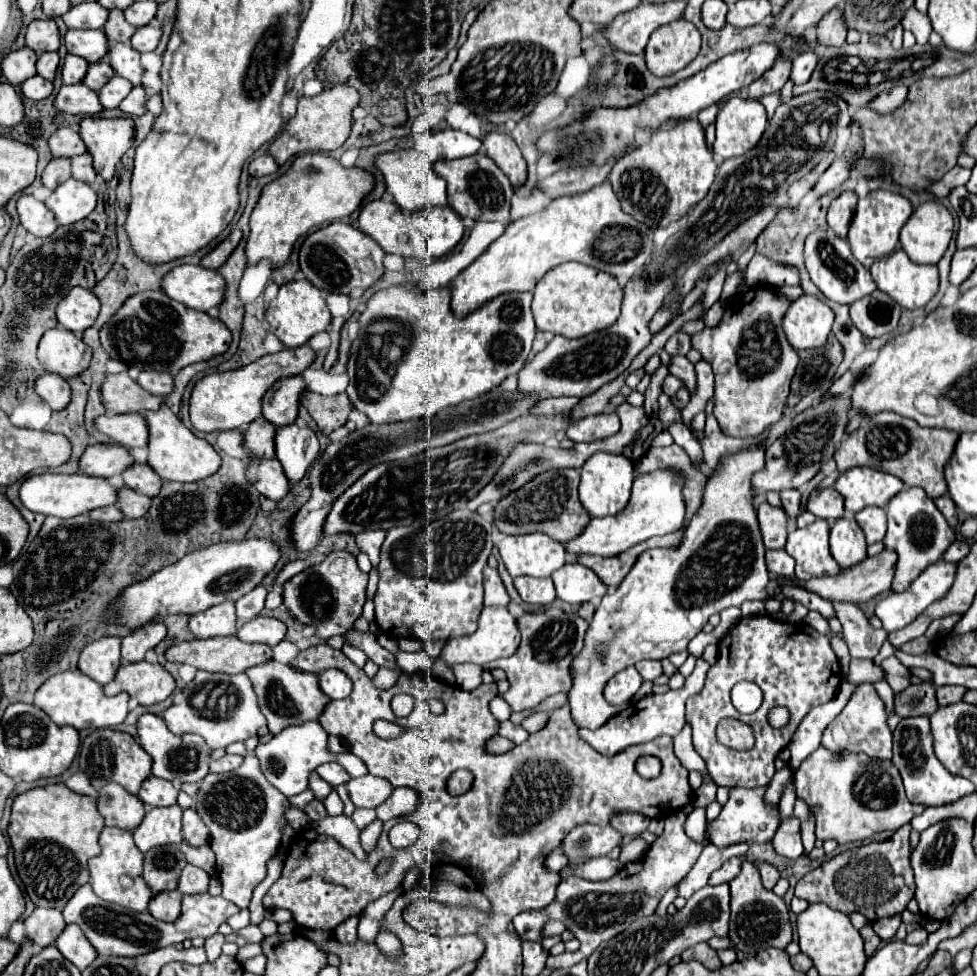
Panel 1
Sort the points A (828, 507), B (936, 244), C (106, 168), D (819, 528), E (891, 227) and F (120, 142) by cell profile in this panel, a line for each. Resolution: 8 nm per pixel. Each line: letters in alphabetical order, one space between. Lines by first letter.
A
B
C F
D
E

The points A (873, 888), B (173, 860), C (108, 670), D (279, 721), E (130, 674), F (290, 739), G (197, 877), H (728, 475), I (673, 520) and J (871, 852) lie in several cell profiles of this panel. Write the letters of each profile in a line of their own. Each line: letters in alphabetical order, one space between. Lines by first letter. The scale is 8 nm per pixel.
A J
B
C
D
E
F
G
H
I

